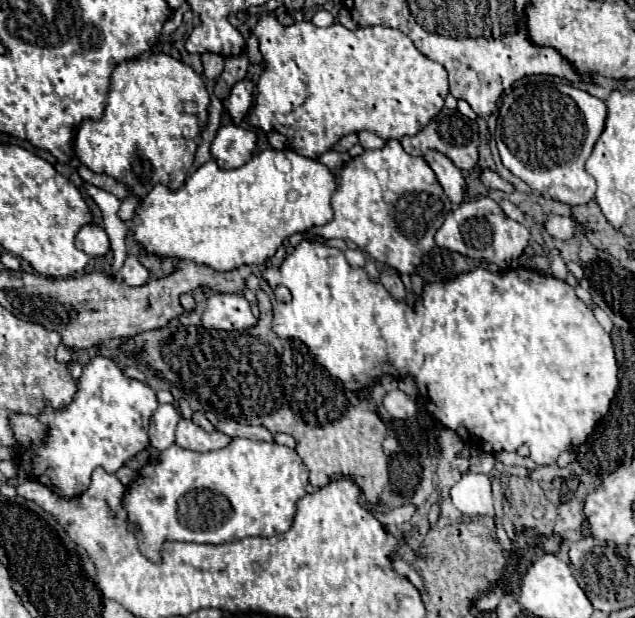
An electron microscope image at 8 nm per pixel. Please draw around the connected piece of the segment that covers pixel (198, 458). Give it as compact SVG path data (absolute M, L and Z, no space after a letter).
M233 438L225 448L221 450L213 450L213 452L193 452L193 450L185 450L185 448L179 448L177 444L169 446L167 450L163 450L159 454L157 460L149 460L141 470L139 470L139 476L129 484L127 488L127 494L125 494L125 508L127 508L127 514L133 522L139 524L139 532L135 534L137 540L139 540L139 548L141 552L157 562L157 550L161 548L161 544L165 540L177 540L177 542L209 542L209 544L221 544L221 542L233 542L233 540L241 540L241 538L249 538L249 536L263 536L263 538L269 538L269 536L277 536L277 534L285 534L291 524L293 524L293 516L297 512L297 502L299 498L303 498L307 492L305 492L305 482L307 482L307 466L303 464L303 460L299 458L299 454L287 446L279 446L279 444L271 444L271 442L253 442L253 440L247 440L247 438Z

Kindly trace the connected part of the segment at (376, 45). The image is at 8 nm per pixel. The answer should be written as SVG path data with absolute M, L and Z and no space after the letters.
M263 16L255 28L255 36L265 58L265 70L259 78L255 104L249 108L245 122L265 134L275 128L279 134L289 138L289 144L297 154L307 158L323 156L333 150L339 138L351 132L371 130L387 140L405 134L413 136L441 112L445 96L449 94L447 70L425 58L407 34L393 28L373 26L347 30L339 22L329 28L317 28L307 20L281 26L273 16Z

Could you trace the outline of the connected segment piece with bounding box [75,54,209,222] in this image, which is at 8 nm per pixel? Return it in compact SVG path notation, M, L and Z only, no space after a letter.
M153 54L147 60L129 60L129 62L123 62L123 64L119 64L115 68L115 72L111 74L111 92L109 92L109 98L107 98L105 114L97 122L95 120L85 120L79 126L77 136L75 136L75 154L81 160L81 164L85 164L87 168L91 168L97 174L107 174L107 176L115 178L117 182L121 182L129 190L129 196L121 202L121 208L117 212L123 222L129 222L129 218L133 218L133 206L137 206L137 202L141 202L141 198L145 198L145 194L149 194L149 190L153 190L153 186L157 186L157 182L165 182L165 186L169 186L169 190L177 190L177 186L183 186L185 176L187 176L187 164L191 168L195 150L201 144L201 130L203 130L203 124L205 124L207 108L209 108L209 96L207 96L207 88L205 88L201 76L193 68L189 68L187 64L175 60L175 58L167 56L167 54Z

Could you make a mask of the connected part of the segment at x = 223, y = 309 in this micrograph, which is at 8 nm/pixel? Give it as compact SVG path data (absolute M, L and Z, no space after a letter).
M211 294L201 318L207 330L245 330L251 328L257 318L251 314L249 302L237 294Z

